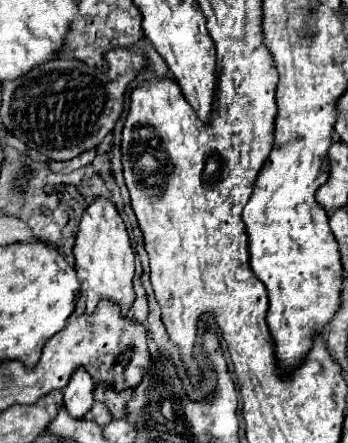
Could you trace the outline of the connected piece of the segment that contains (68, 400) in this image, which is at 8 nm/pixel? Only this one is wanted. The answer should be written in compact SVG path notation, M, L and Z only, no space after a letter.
M76 370L72 382L64 388L64 406L72 418L80 420L90 412L94 404L92 392L94 392L94 382L90 374L84 370Z

